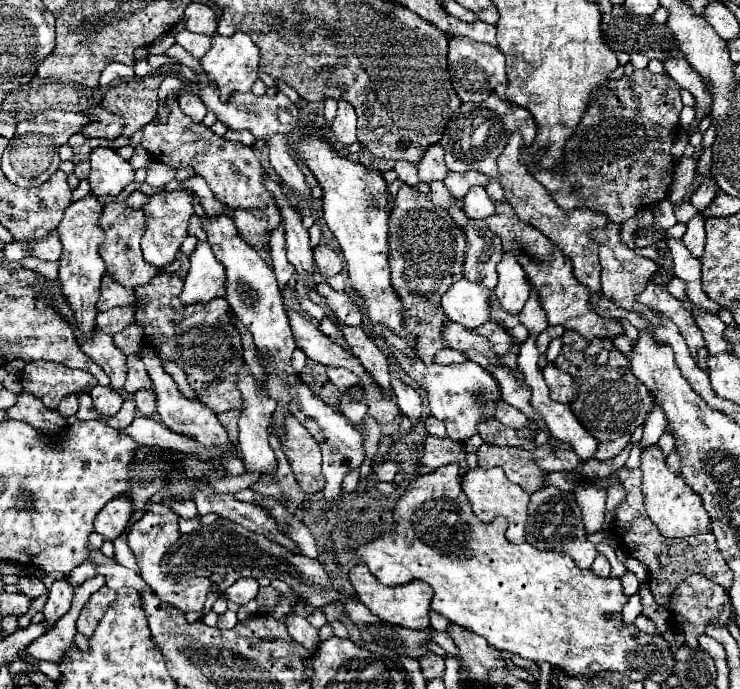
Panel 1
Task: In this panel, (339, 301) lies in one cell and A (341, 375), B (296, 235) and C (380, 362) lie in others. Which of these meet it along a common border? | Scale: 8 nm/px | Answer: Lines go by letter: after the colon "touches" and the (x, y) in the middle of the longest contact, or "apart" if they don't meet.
A: apart
B: touches (325, 299)
C: touches (352, 325)

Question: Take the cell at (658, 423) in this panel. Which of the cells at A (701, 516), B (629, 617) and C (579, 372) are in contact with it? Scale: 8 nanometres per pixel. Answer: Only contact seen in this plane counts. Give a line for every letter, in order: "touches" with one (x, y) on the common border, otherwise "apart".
A: touches (648, 445)
B: apart
C: touches (649, 411)

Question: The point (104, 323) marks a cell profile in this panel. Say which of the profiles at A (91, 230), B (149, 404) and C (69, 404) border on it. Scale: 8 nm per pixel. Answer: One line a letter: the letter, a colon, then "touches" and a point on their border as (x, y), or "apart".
A: touches (95, 320)
B: apart
C: apart

